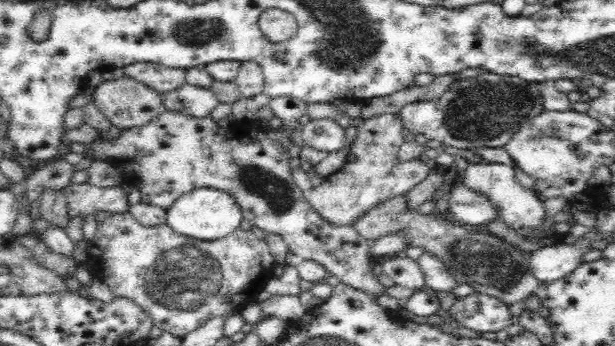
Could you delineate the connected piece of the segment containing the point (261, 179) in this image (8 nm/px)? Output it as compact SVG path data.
M282 96L279 98L271 98L269 102L269 107L271 107L271 111L273 111L274 116L280 118L282 120L282 126L277 129L273 129L273 132L269 132L267 136L255 136L255 138L241 138L239 134L233 134L233 132L227 132L227 129L219 127L215 121L211 118L211 116L207 116L205 118L193 118L192 116L187 116L186 114L181 114L179 112L171 112L165 111L163 114L159 114L157 118L151 120L147 124L139 127L122 129L121 133L118 137L113 138L111 140L102 140L102 133L98 134L98 138L93 140L91 144L87 147L93 150L89 150L87 154L83 154L84 158L90 159L92 162L94 161L103 161L106 163L112 163L116 167L119 165L125 172L129 172L133 170L133 174L137 176L137 188L142 193L142 203L151 204L152 206L159 206L163 208L165 211L169 209L169 206L173 206L173 204L181 197L183 194L187 192L191 192L191 190L199 189L199 188L209 188L215 190L223 190L227 192L230 196L233 196L233 199L237 202L237 205L240 207L242 212L242 218L248 220L252 225L264 231L267 236L274 236L275 234L281 236L283 241L288 247L288 250L292 253L298 254L303 261L315 261L328 269L329 275L335 275L336 278L339 278L341 284L351 285L353 289L357 289L362 291L363 293L369 295L370 297L374 297L375 299L379 298L379 296L385 295L387 288L385 286L380 286L379 281L375 274L372 272L372 268L369 265L369 256L370 256L370 247L371 242L367 241L361 235L357 233L357 230L353 226L335 226L331 225L331 223L327 223L327 221L323 220L317 211L311 207L311 204L307 202L304 196L304 192L297 187L295 180L293 179L292 170L290 168L289 159L290 156L286 152L286 146L289 141L291 141L291 133L296 128L296 125L302 123L305 119L307 119L307 103L299 100L295 97L286 97Z

